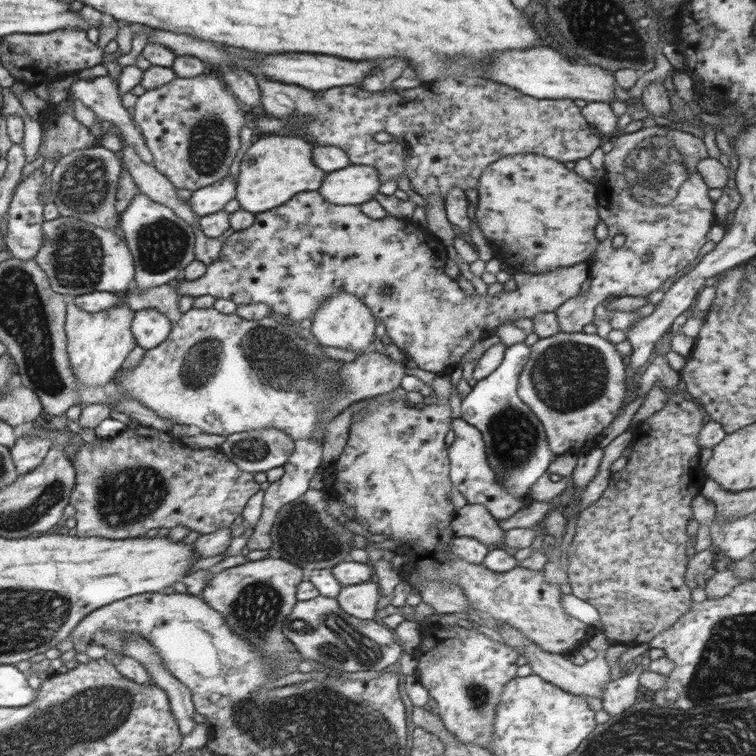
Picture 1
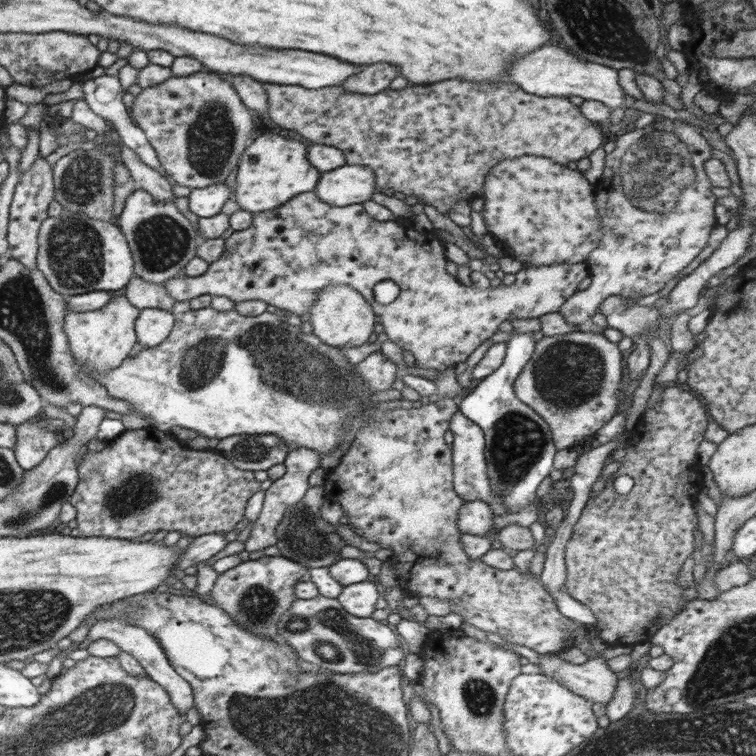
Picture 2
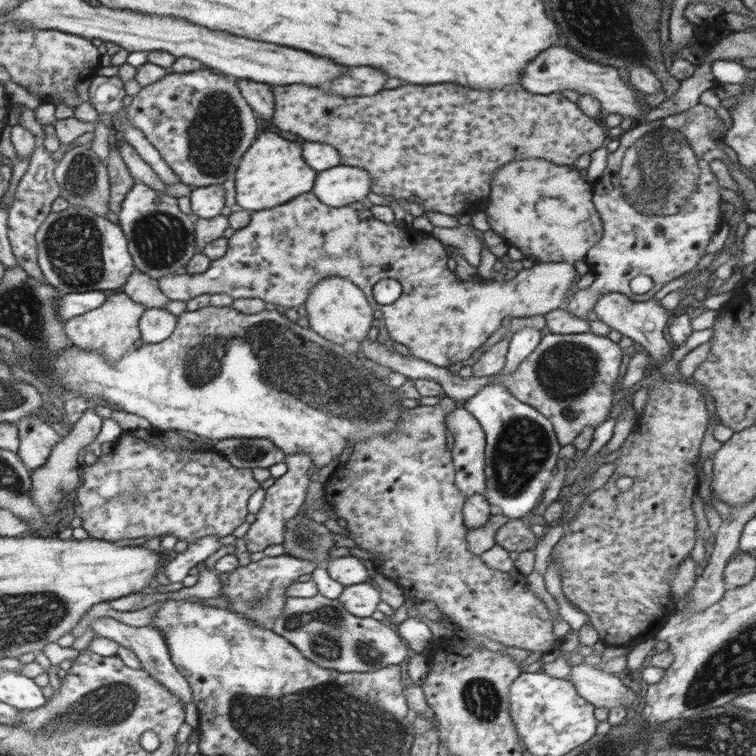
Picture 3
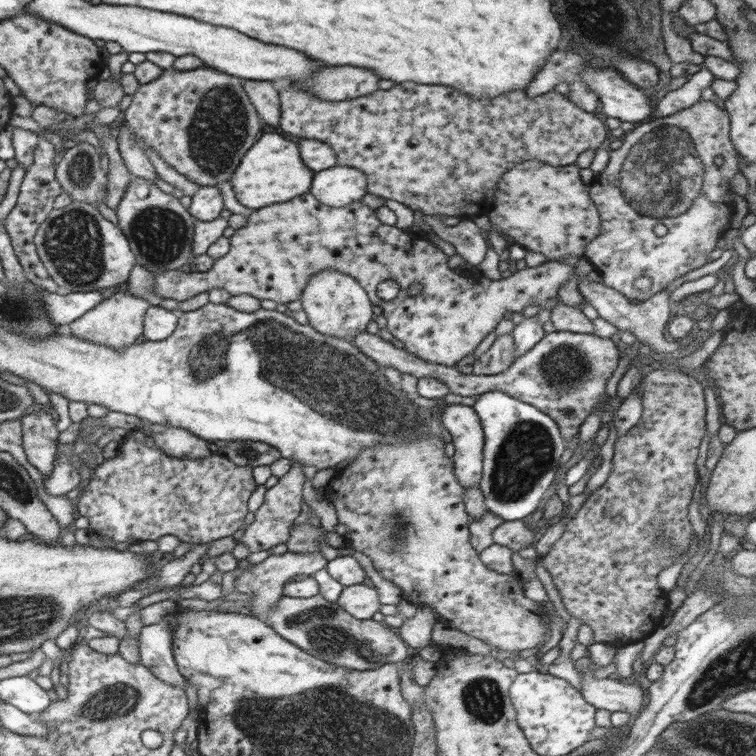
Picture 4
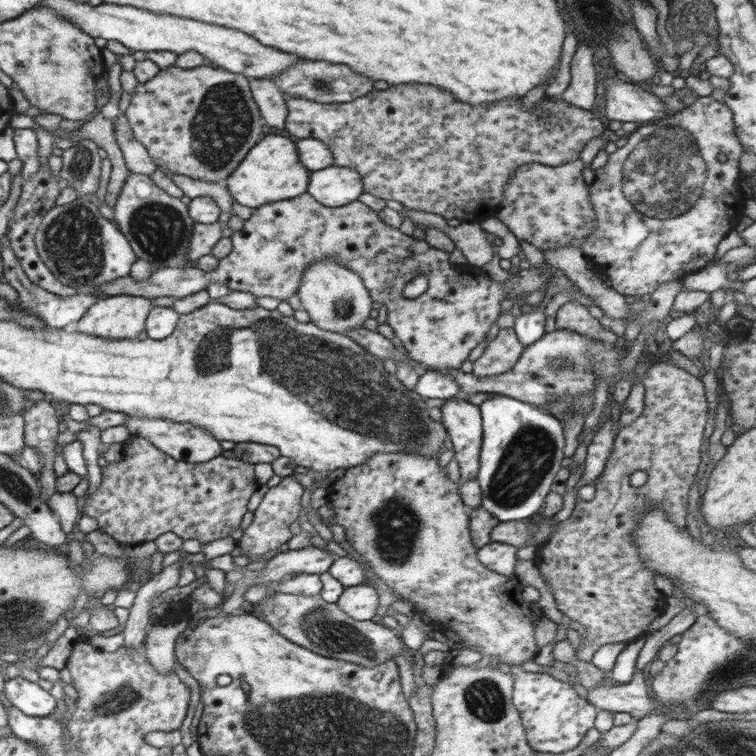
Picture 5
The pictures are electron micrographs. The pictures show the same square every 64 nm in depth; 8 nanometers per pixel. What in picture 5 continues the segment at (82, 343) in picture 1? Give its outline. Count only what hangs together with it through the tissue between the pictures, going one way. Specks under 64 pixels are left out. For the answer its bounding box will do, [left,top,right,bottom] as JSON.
[76,295,154,340]

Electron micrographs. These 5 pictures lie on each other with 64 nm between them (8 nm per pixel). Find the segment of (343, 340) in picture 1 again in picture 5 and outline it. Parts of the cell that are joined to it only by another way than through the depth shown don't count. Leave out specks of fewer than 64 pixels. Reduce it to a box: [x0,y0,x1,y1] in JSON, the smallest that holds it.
[297,259,372,335]

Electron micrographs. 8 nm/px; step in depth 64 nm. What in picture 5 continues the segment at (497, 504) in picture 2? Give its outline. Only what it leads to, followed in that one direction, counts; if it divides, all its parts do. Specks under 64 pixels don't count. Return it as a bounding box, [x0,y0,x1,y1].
[439,399,483,481]

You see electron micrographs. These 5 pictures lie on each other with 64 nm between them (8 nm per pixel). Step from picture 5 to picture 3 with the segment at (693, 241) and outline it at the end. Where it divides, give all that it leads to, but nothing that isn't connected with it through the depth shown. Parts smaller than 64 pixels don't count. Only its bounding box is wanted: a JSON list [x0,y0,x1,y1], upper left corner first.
[562,103,729,319]

